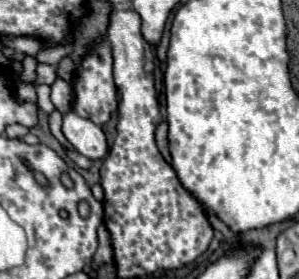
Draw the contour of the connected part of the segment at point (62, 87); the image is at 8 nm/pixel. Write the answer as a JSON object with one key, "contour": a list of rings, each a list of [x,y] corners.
{"contour":[[[57,77],[55,83],[51,85],[51,101],[55,109],[59,109],[65,115],[71,109],[71,85]]]}

